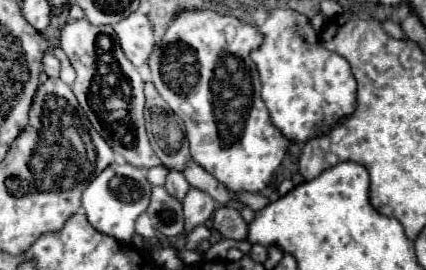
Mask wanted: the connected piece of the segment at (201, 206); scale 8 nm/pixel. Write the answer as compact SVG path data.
M191 189L183 199L183 211L185 211L185 235L189 235L197 225L203 225L211 219L215 211L215 201L207 193Z

